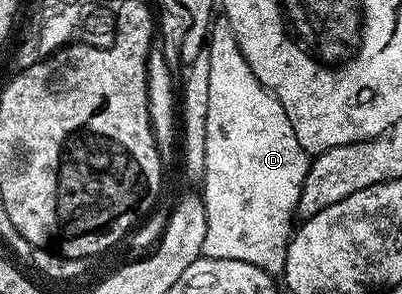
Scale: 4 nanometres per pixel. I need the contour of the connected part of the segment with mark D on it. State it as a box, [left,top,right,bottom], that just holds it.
[200,20,311,276]

